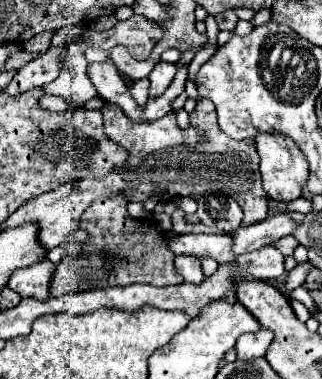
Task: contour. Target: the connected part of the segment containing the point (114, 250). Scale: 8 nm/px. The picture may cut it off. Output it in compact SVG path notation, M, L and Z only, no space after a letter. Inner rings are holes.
M102 197L94 201L80 219L80 227L90 233L84 251L106 249L112 255L120 255L122 261L116 261L114 273L100 287L128 285L128 283L150 283L156 287L180 285L184 279L174 269L174 253L166 247L166 239L146 221L132 219L126 211L128 201L124 197Z

